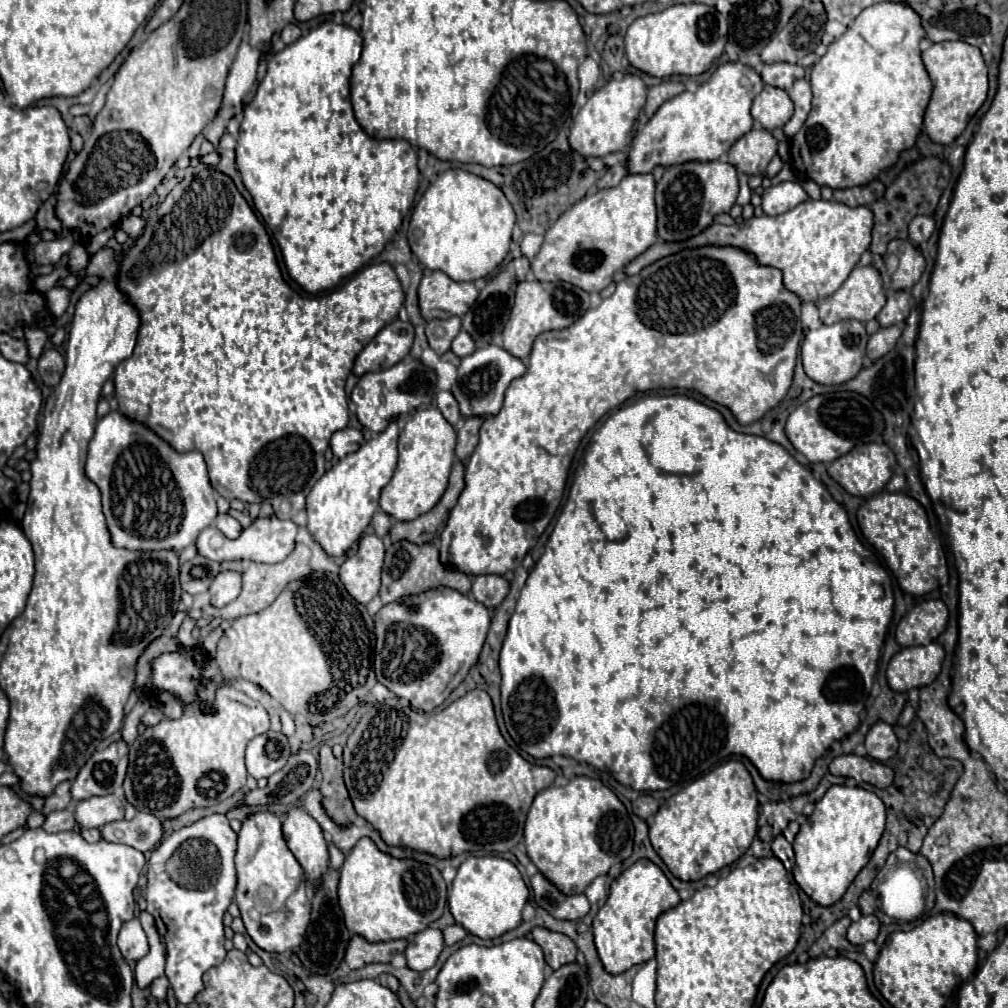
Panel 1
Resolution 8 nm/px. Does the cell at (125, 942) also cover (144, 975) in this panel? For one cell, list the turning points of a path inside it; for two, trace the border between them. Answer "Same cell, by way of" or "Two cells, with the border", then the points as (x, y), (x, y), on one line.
Two cells, with the border (137, 916), (141, 921), (141, 926), (147, 935), (149, 943), (149, 953), (143, 956), (137, 963)

